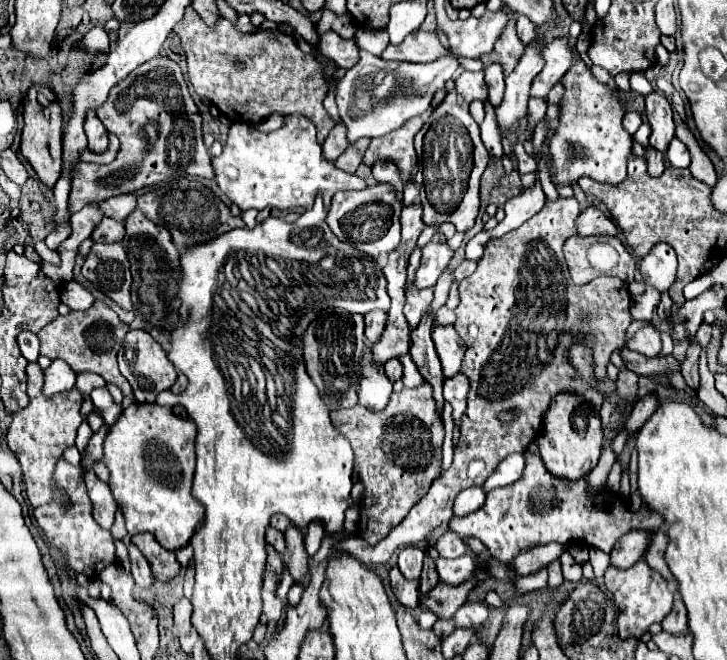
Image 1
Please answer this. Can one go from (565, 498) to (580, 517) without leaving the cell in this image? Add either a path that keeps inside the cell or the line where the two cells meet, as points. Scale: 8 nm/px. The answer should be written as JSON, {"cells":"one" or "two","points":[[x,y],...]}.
{"cells":"one","points":[[574,508]]}

